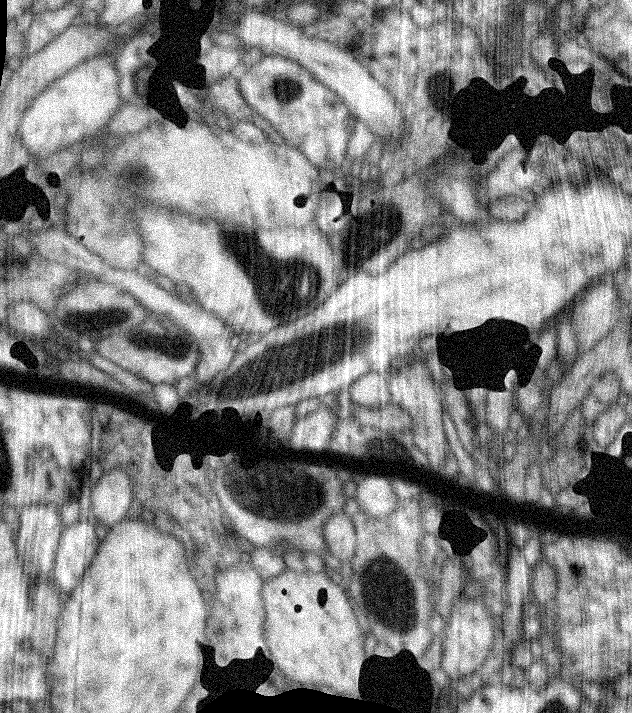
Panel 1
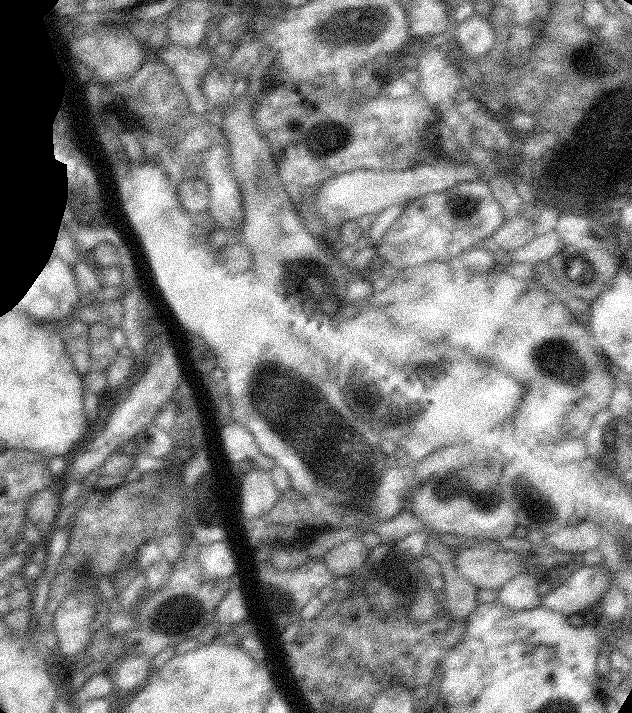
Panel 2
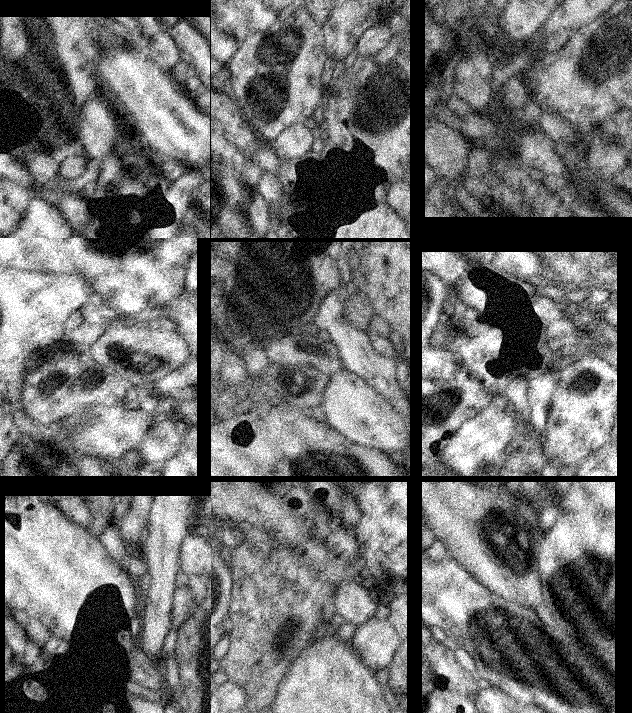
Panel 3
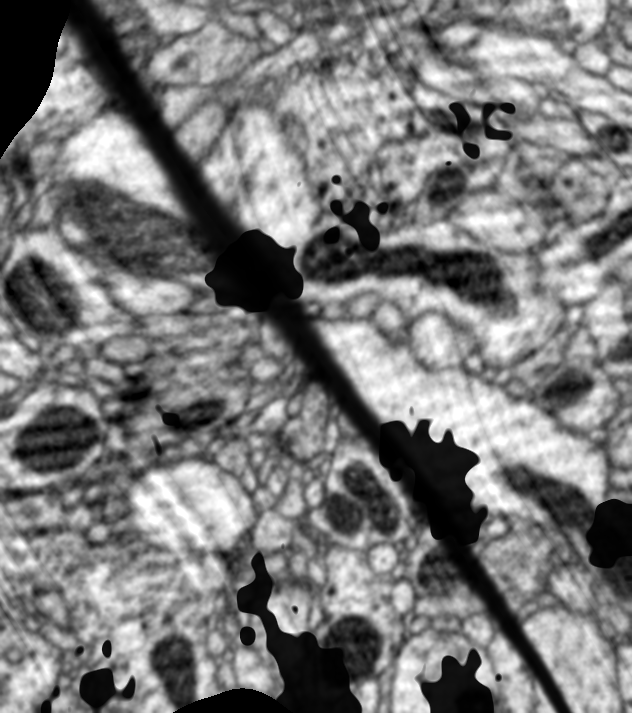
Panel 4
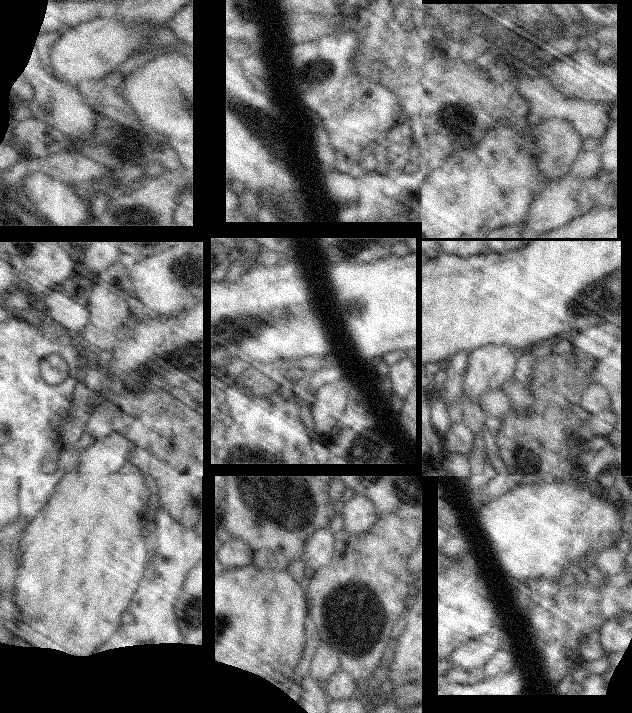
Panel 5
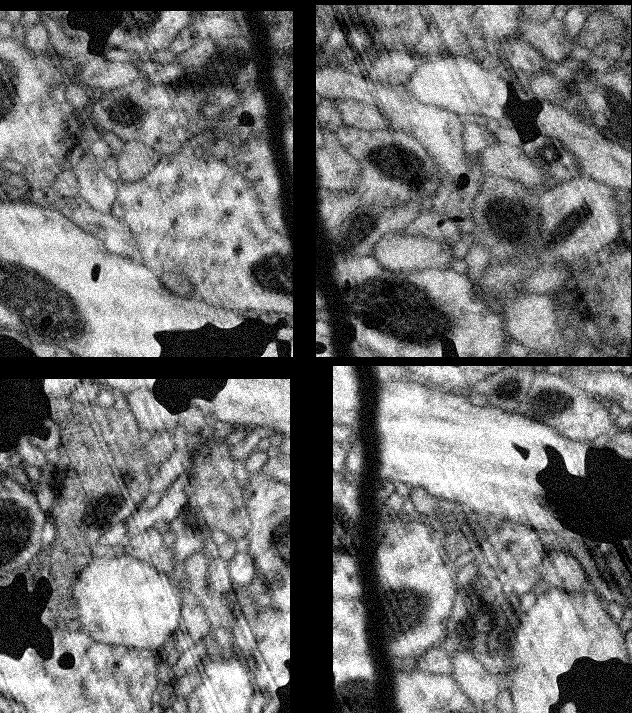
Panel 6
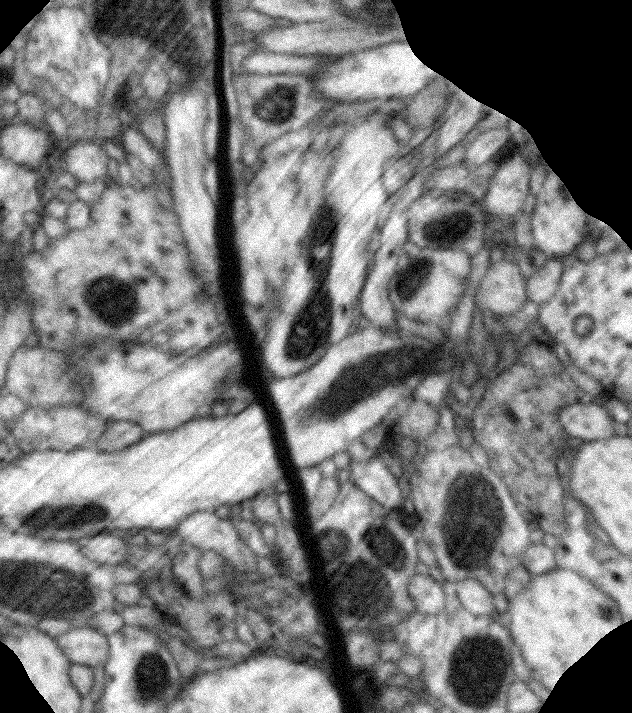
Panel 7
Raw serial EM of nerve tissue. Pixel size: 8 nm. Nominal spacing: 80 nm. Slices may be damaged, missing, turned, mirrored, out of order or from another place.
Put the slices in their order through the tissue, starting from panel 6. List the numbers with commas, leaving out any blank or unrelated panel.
6, 4, 5, 7, 1, 2, 3

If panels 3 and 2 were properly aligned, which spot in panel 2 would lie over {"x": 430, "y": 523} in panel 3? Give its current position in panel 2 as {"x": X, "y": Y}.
{"x": 254, "y": 249}

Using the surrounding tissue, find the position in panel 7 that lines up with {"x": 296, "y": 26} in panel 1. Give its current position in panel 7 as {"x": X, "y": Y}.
{"x": 167, "y": 149}

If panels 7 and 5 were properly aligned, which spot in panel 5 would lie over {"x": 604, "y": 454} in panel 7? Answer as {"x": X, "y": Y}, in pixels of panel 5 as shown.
{"x": 96, "y": 484}

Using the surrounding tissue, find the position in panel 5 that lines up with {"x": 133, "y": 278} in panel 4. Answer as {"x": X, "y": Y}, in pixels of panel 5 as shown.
{"x": 616, "y": 325}

